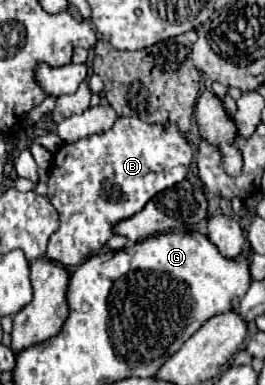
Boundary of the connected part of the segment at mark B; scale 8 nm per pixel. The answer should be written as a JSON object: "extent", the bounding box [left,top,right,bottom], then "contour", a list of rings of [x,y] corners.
{"extent":[48,117,192,267],"contour":[[[120,117],[114,123],[112,131],[106,131],[104,135],[90,135],[74,143],[64,143],[54,155],[48,179],[48,199],[60,215],[60,227],[50,235],[48,241],[48,259],[64,267],[74,267],[86,261],[90,255],[98,253],[112,237],[112,223],[132,217],[156,193],[180,183],[188,173],[190,161],[192,147],[184,139],[176,123],[148,125],[140,117]]]}

